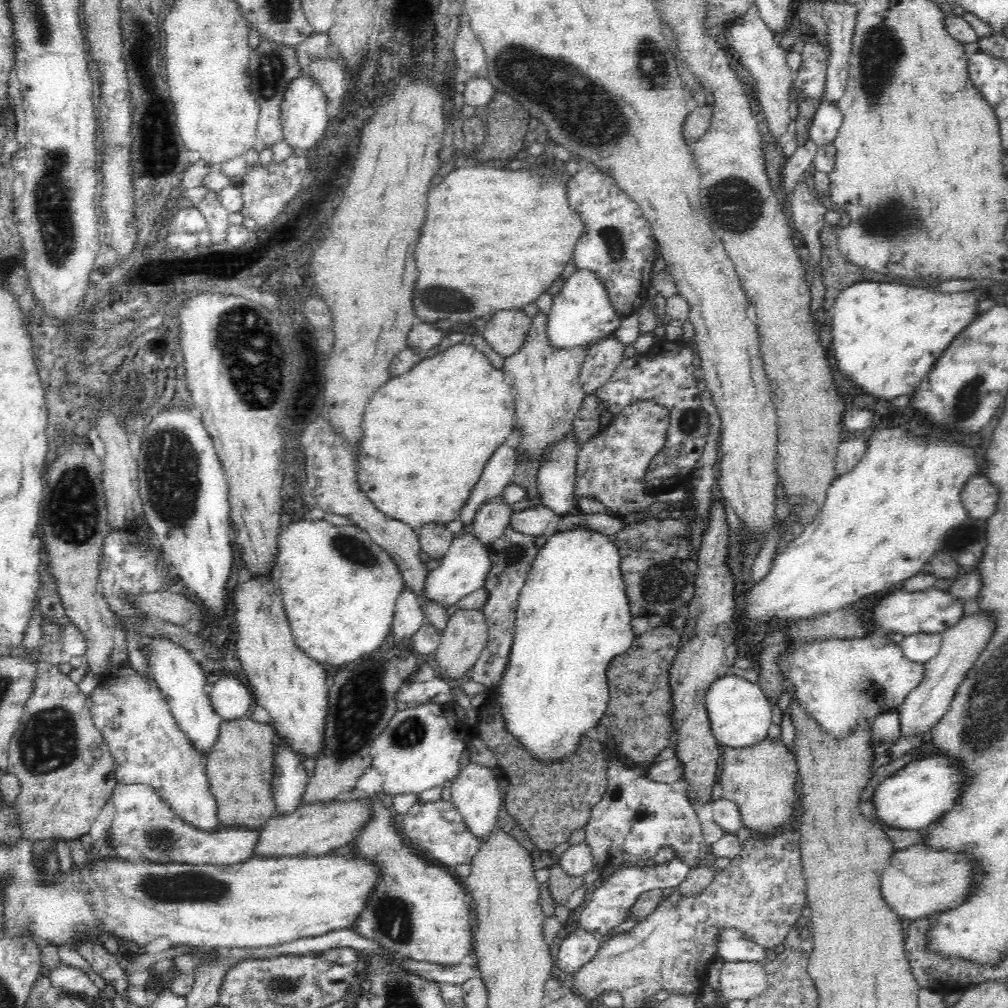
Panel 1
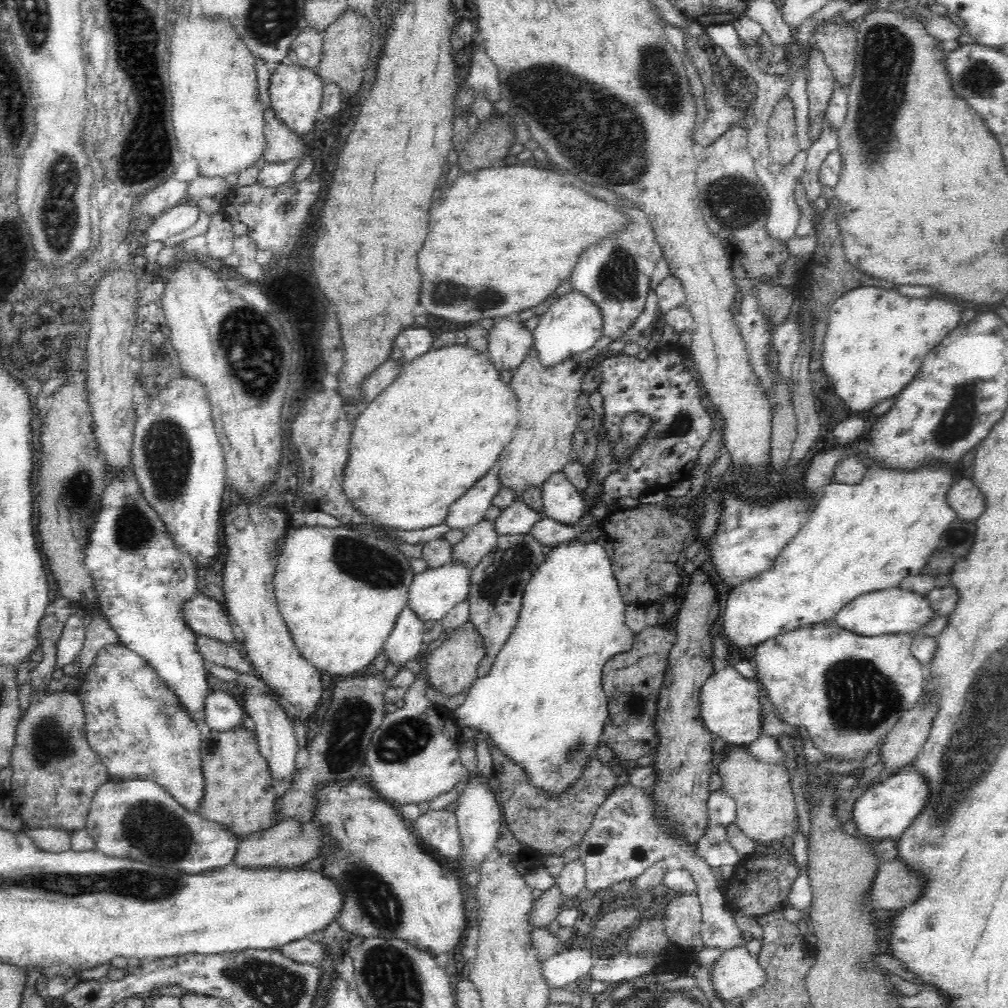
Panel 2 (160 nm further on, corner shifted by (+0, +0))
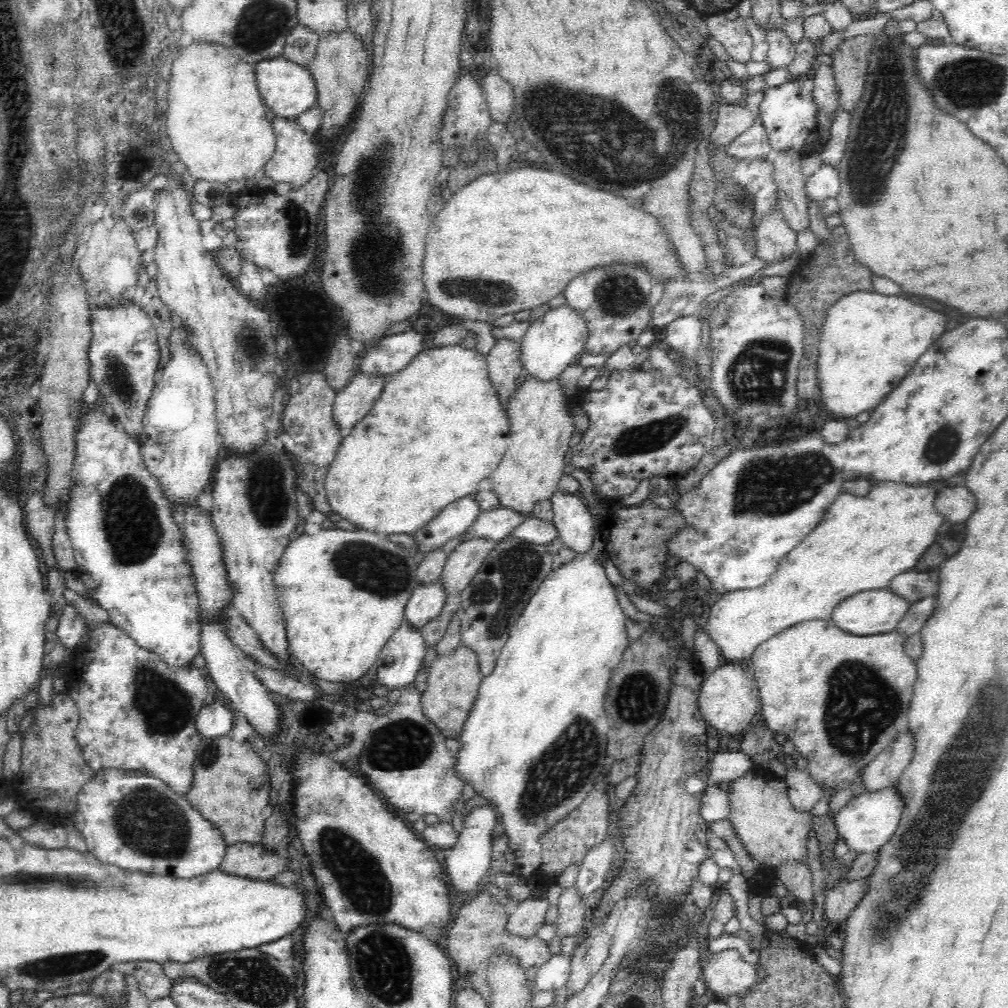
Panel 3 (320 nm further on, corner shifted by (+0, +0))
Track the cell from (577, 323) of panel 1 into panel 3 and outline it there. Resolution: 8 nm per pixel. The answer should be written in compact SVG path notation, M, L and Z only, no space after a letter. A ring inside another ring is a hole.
M562 303L562 306L547 310L541 318L531 323L521 341L525 374L539 380L552 380L566 368L576 363L580 352L585 350L588 340L588 321L582 311Z

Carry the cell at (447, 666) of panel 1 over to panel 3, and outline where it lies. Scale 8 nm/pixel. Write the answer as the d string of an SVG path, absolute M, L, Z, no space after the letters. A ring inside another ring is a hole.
M462 642L453 651L438 655L432 662L427 687L422 693L422 709L444 736L460 738L464 719L483 678L476 651Z

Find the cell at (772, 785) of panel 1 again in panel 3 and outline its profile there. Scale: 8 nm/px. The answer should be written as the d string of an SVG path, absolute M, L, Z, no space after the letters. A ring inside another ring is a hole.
M756 765L729 784L730 790L727 793L730 812L727 819L732 823L736 835L759 864L762 872L773 875L784 860L800 862L807 858L807 844L809 832L813 830L813 816L811 813L802 814L792 806L786 783L772 778L766 767Z

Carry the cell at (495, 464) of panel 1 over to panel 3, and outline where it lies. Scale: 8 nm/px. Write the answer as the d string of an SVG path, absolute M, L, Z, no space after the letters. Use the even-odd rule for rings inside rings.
M476 495L464 496L440 510L433 520L414 532L414 540L422 553L443 547L448 540L462 537L480 516L480 503Z

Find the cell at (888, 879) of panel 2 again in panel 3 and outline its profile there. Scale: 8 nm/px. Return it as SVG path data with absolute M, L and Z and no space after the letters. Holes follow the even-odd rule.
M868 877L840 882L839 886L826 895L824 914L828 922L840 927L848 920L848 914L863 902L871 890Z

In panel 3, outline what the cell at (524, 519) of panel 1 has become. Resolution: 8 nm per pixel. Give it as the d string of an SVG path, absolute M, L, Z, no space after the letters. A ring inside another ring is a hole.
M498 506L480 512L476 522L462 535L462 540L470 537L486 537L495 543L512 534L529 516L510 507Z

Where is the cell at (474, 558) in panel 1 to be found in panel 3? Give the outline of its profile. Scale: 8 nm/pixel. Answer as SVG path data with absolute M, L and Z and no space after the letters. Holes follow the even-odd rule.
M419 580L405 606L405 617L410 625L421 630L432 618L440 616L446 604L446 594L448 589L442 581L424 583Z

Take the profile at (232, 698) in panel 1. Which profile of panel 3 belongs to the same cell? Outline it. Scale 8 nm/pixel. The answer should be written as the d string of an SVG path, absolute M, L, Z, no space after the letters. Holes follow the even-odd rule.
M218 700L203 706L198 716L196 716L195 722L200 736L216 738L228 735L228 732L233 732L232 722L234 722L234 714L232 714L230 706L223 704L222 700Z

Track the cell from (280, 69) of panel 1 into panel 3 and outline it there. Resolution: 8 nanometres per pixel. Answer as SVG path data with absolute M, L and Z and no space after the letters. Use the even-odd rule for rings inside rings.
M276 117L271 122L275 134L274 154L268 159L264 166L264 174L274 179L277 183L285 182L290 184L291 189L305 185L314 176L316 166L314 135L309 135L302 129L296 120Z

